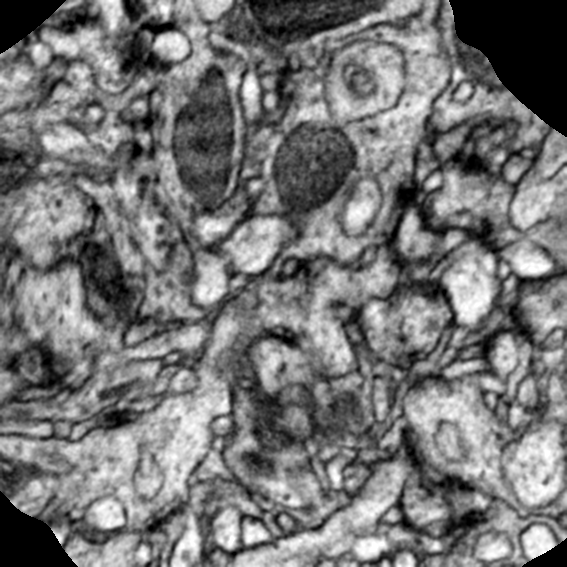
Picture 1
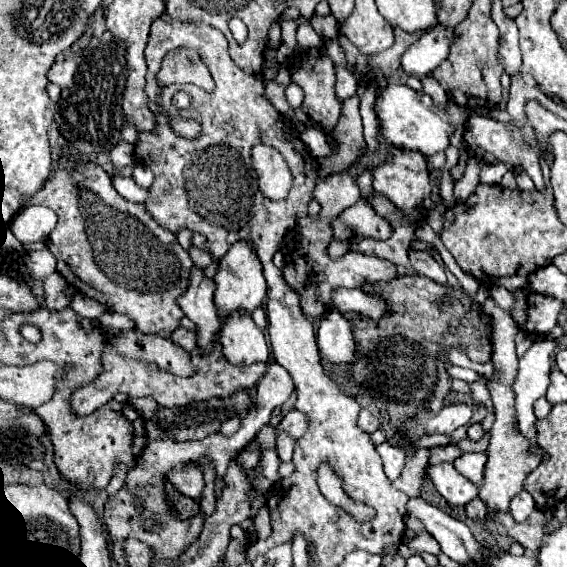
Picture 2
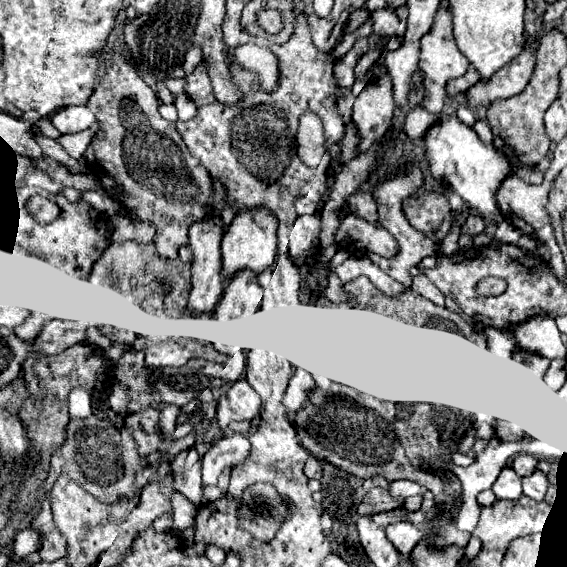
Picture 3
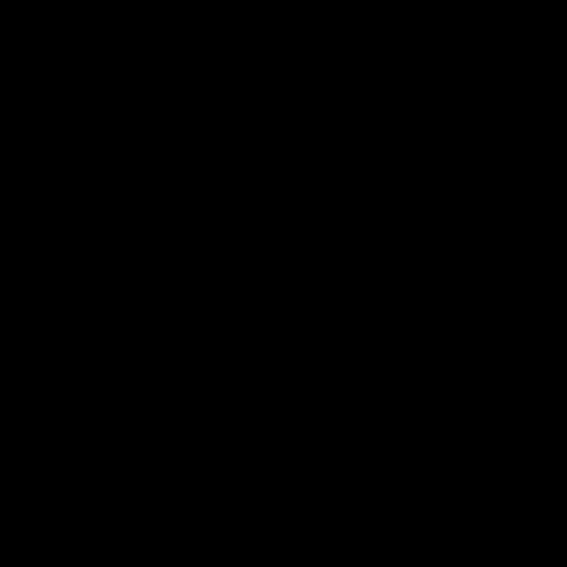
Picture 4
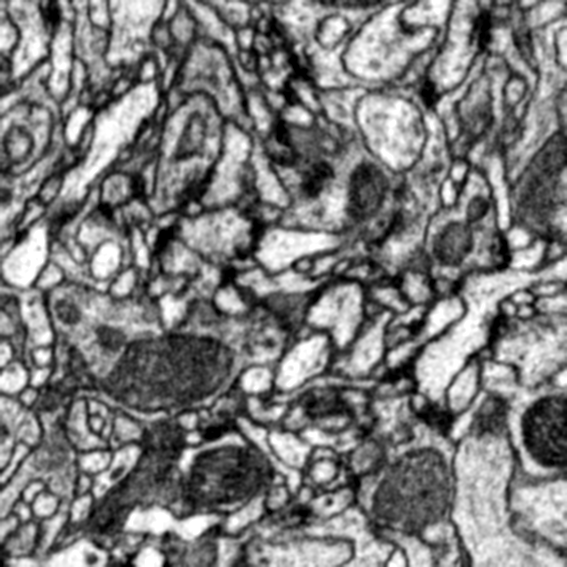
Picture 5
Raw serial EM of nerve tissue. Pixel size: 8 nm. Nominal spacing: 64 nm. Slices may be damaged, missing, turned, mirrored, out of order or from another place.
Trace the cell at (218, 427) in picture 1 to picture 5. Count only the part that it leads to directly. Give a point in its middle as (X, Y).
(188, 421)

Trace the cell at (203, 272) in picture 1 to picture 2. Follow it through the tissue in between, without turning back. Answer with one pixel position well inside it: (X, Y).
(243, 344)

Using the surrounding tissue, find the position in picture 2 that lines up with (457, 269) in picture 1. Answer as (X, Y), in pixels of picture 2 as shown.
(382, 123)

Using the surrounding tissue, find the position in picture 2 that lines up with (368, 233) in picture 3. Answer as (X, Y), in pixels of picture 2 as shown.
(354, 220)

